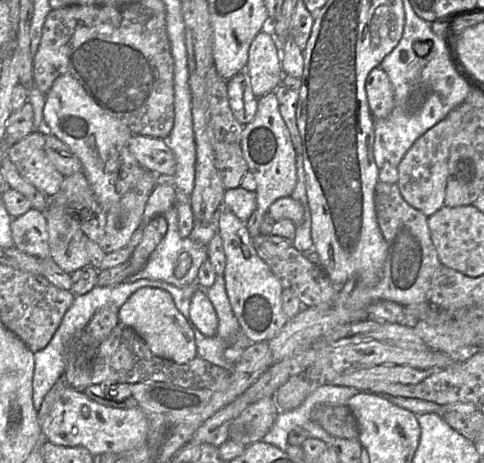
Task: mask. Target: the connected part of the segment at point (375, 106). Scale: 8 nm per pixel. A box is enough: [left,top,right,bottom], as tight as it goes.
[366,67,394,119]

